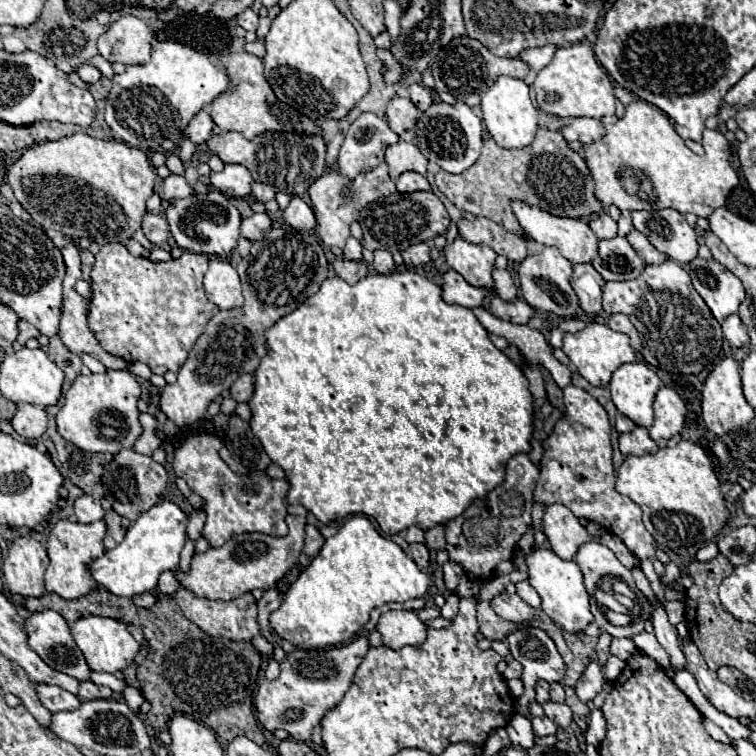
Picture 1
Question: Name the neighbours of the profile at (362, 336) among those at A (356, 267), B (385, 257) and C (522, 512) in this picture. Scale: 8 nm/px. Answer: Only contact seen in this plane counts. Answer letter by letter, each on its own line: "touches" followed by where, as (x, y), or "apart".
A: touches (348, 282)
B: touches (383, 273)
C: touches (490, 490)

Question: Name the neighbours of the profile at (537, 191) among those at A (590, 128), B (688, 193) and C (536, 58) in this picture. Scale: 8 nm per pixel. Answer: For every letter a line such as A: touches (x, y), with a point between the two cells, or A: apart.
A: touches (563, 136)
B: touches (593, 180)
C: apart

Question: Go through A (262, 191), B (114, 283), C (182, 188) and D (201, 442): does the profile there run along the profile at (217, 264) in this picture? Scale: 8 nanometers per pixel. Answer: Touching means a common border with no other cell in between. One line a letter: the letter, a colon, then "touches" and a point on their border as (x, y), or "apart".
A: apart
B: touches (204, 287)
C: apart
D: apart

